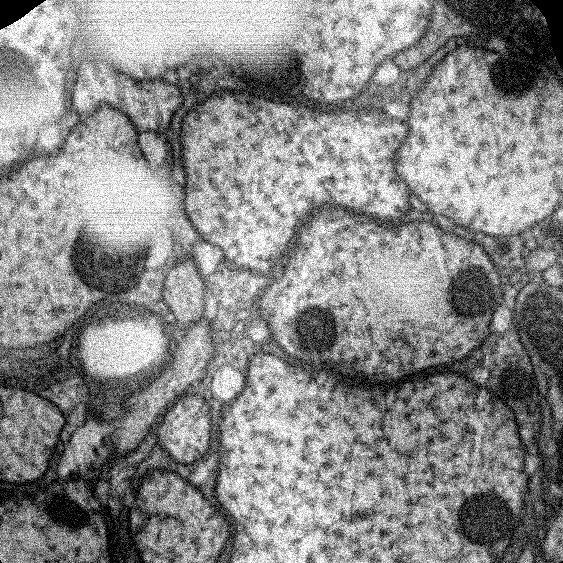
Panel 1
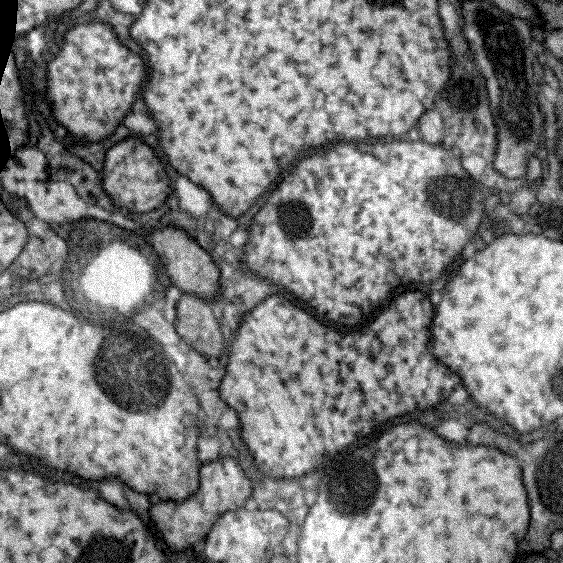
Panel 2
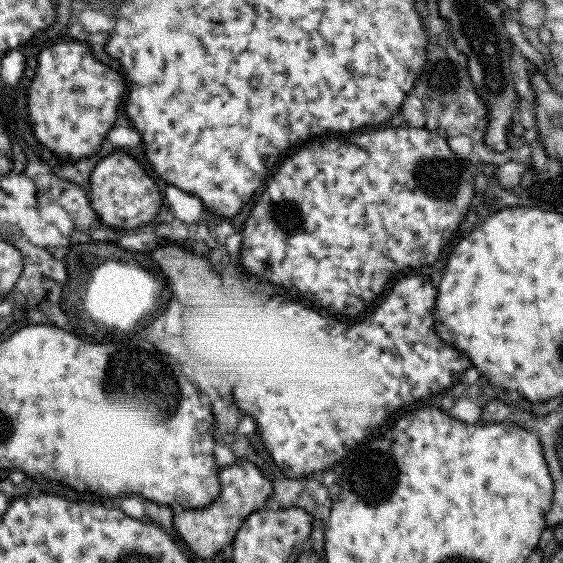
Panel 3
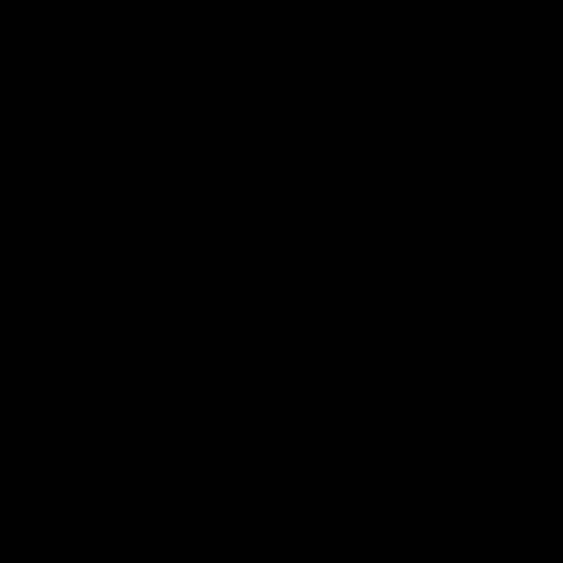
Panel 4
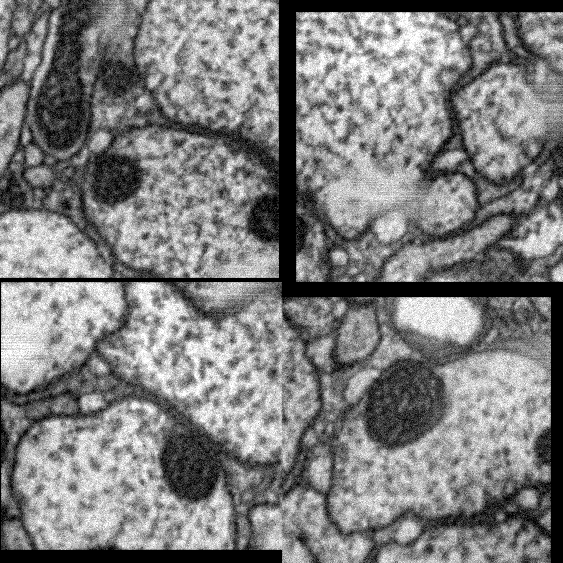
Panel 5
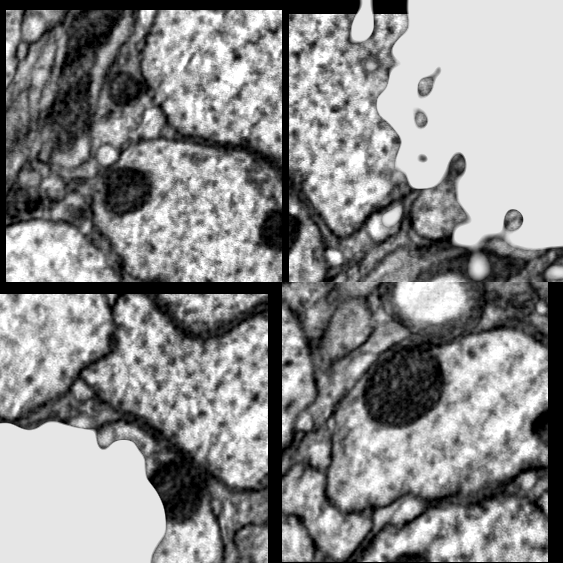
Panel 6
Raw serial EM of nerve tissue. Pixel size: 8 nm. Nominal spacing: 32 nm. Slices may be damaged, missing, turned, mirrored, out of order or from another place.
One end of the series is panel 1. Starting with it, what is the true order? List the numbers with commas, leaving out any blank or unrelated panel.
1, 5, 6, 2, 3

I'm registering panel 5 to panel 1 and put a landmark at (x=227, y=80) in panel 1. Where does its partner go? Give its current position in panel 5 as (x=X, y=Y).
(x=234, y=471)

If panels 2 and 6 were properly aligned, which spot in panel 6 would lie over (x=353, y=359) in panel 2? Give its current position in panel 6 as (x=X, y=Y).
(x=187, y=363)

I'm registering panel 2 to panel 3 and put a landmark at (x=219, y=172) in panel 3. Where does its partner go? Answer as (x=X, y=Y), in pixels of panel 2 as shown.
(x=231, y=166)

